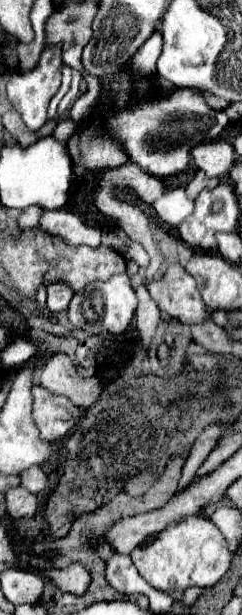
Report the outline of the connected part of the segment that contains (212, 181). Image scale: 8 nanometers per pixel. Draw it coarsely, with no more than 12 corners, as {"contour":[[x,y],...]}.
{"contour":[[201,170],[187,184],[187,194],[191,200],[203,188],[215,188],[217,178],[209,178]]}

